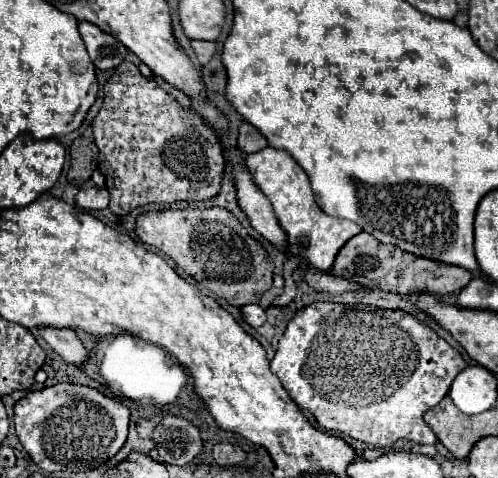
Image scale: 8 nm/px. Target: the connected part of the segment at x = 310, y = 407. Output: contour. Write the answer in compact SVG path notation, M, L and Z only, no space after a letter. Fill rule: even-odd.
M312 302L290 320L270 368L290 398L306 408L324 430L384 450L400 438L436 444L422 416L448 394L452 380L466 368L466 360L428 324L404 310ZM324 372L338 374L340 380L362 372L362 378L354 380L356 386L312 386L314 378Z

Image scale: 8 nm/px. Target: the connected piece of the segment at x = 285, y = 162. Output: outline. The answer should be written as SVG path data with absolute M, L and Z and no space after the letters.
M264 148L260 152L246 156L246 168L254 178L254 184L260 188L260 192L270 200L274 214L278 218L280 228L286 232L286 260L284 260L284 280L292 278L292 272L298 270L302 264L308 264L320 272L328 272L334 264L334 258L338 250L356 234L362 232L362 228L350 220L338 220L330 218L314 202L310 182L304 174L304 170L292 162L292 158L274 148Z

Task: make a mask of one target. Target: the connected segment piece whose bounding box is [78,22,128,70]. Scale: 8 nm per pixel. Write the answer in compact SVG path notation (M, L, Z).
M80 22L78 32L96 68L110 70L110 68L116 68L126 58L126 52L128 52L126 46L122 46L114 36L102 32L98 26L90 22Z

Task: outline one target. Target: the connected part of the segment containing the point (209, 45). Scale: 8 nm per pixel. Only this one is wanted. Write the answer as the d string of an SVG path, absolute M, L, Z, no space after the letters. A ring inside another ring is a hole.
M192 40L192 48L196 54L196 60L204 66L210 62L210 58L216 52L216 44L214 42L206 42L206 40Z

